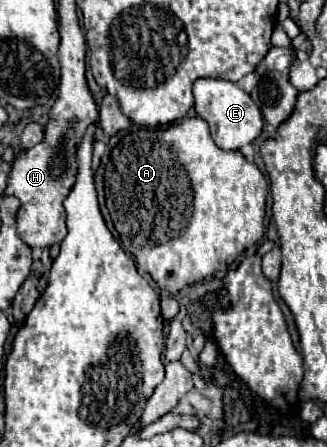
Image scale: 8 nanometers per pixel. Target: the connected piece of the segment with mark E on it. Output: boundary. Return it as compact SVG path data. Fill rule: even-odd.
M204 78L194 82L192 92L194 92L196 114L208 122L210 134L222 150L240 150L244 144L250 144L260 136L262 112L258 104L250 98L250 94L246 94L234 82Z

